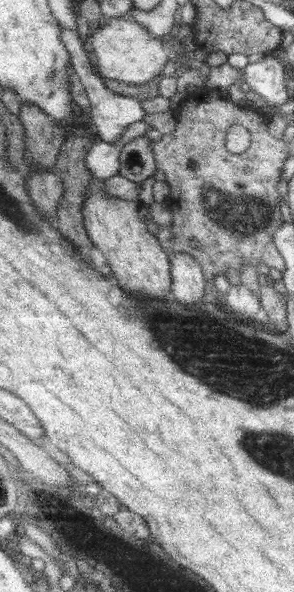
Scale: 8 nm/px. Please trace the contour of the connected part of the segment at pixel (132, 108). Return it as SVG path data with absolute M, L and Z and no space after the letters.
M63 28L63 37L69 53L72 54L72 67L75 69L77 76L80 77L88 93L89 101L92 108L91 123L98 130L99 140L107 143L117 143L127 133L131 125L144 122L148 111L139 99L135 97L125 97L111 91L102 77L96 73L94 66L91 64L89 55L85 51L85 42L81 40L77 30Z

